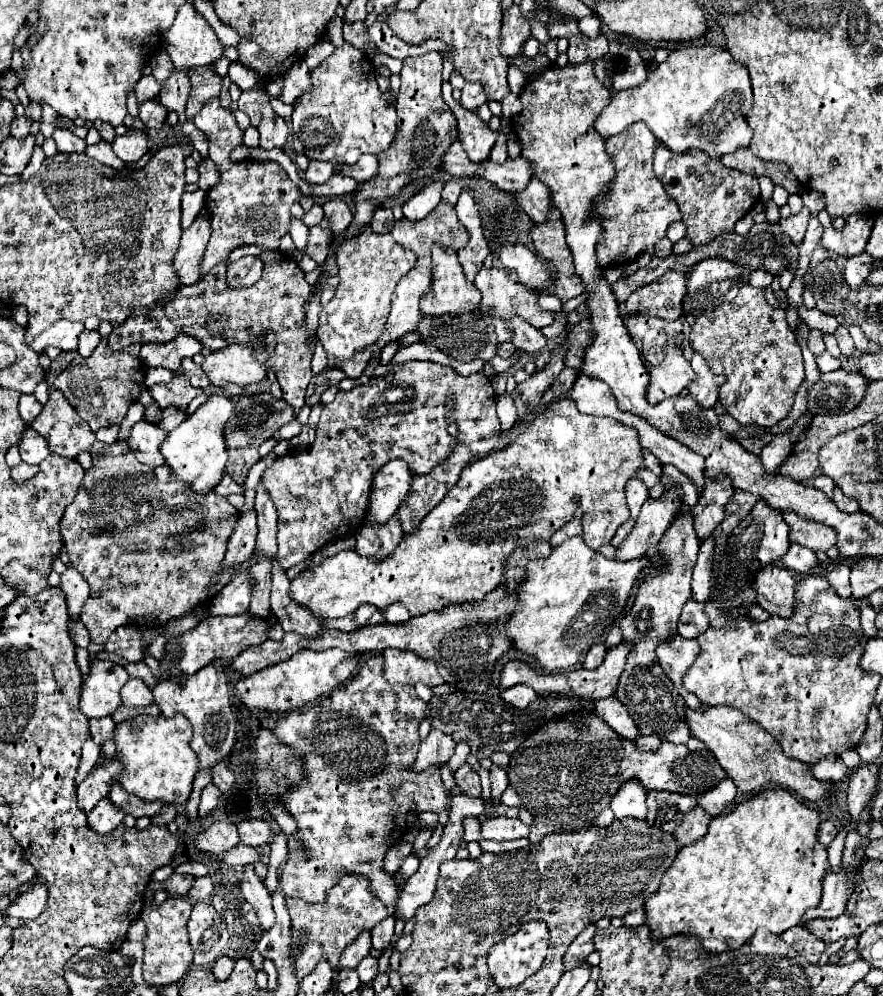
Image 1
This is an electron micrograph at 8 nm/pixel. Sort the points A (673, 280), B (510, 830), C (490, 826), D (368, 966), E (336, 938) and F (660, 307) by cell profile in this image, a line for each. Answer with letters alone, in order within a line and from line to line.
A F
B C
D
E

